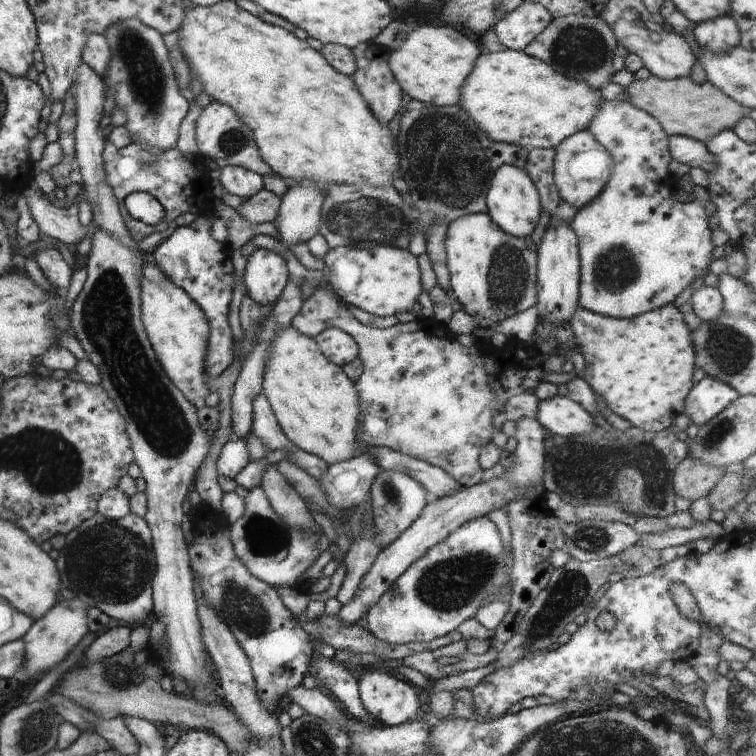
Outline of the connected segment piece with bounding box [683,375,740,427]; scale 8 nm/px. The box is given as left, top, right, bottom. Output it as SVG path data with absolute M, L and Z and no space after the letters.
M706 375L693 384L686 397L683 412L688 414L692 423L699 427L704 426L739 396L726 382Z

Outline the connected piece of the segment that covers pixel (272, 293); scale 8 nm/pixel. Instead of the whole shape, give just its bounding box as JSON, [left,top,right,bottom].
[243,249,289,307]

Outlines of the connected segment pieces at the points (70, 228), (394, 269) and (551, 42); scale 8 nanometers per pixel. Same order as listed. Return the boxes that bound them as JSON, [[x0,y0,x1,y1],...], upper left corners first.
[[20,181,88,245],[324,244,422,317],[523,15,617,90]]

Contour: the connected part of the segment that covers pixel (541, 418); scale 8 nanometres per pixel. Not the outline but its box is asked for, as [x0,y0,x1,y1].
[537,394,596,437]

